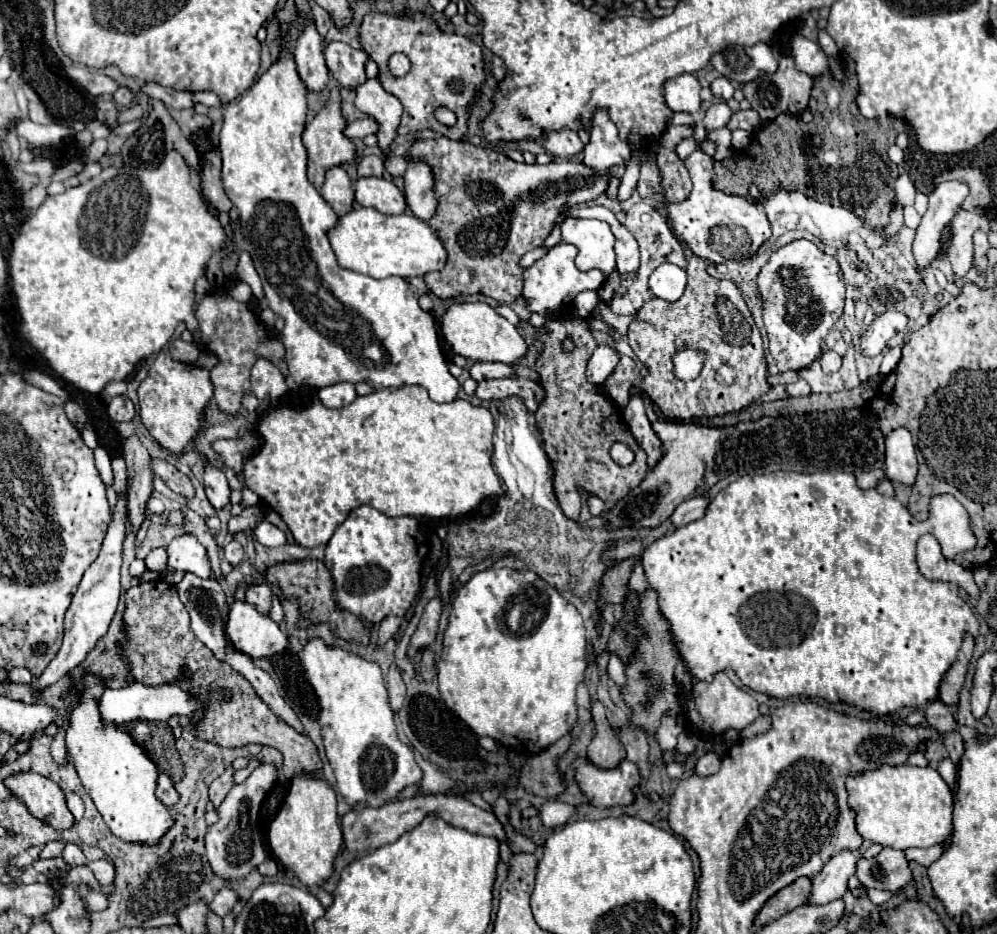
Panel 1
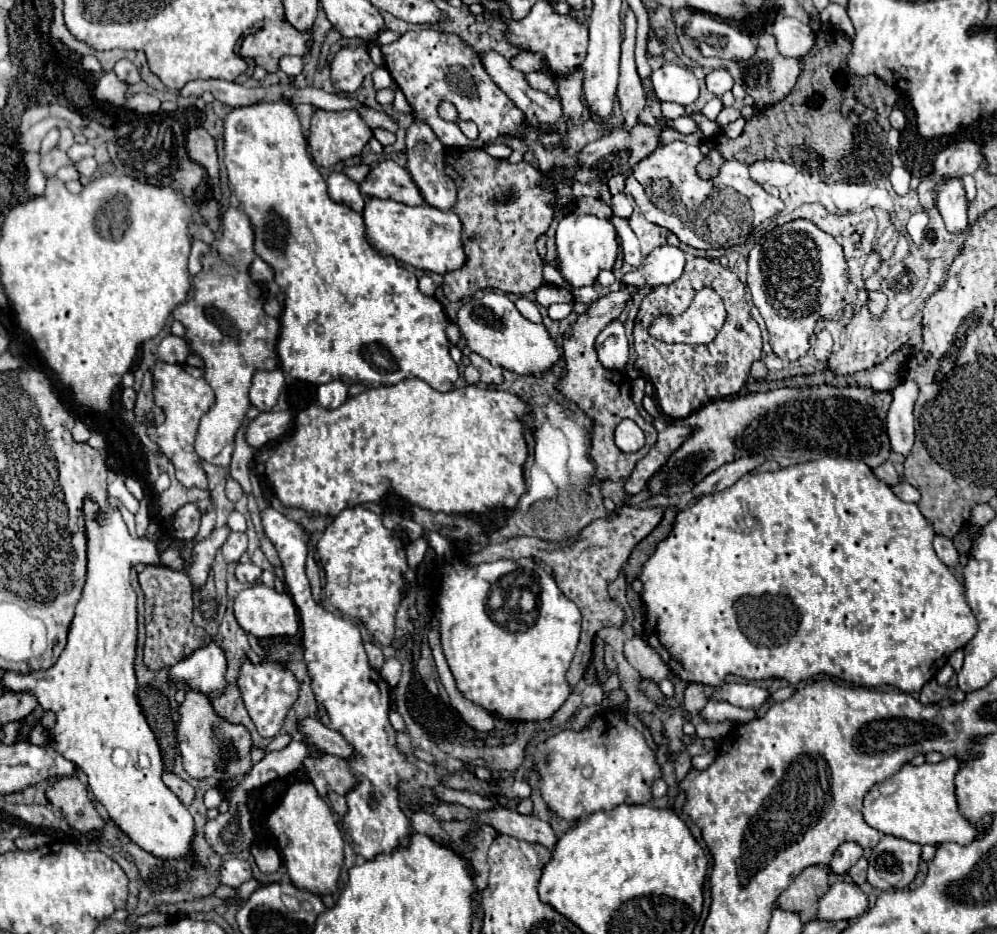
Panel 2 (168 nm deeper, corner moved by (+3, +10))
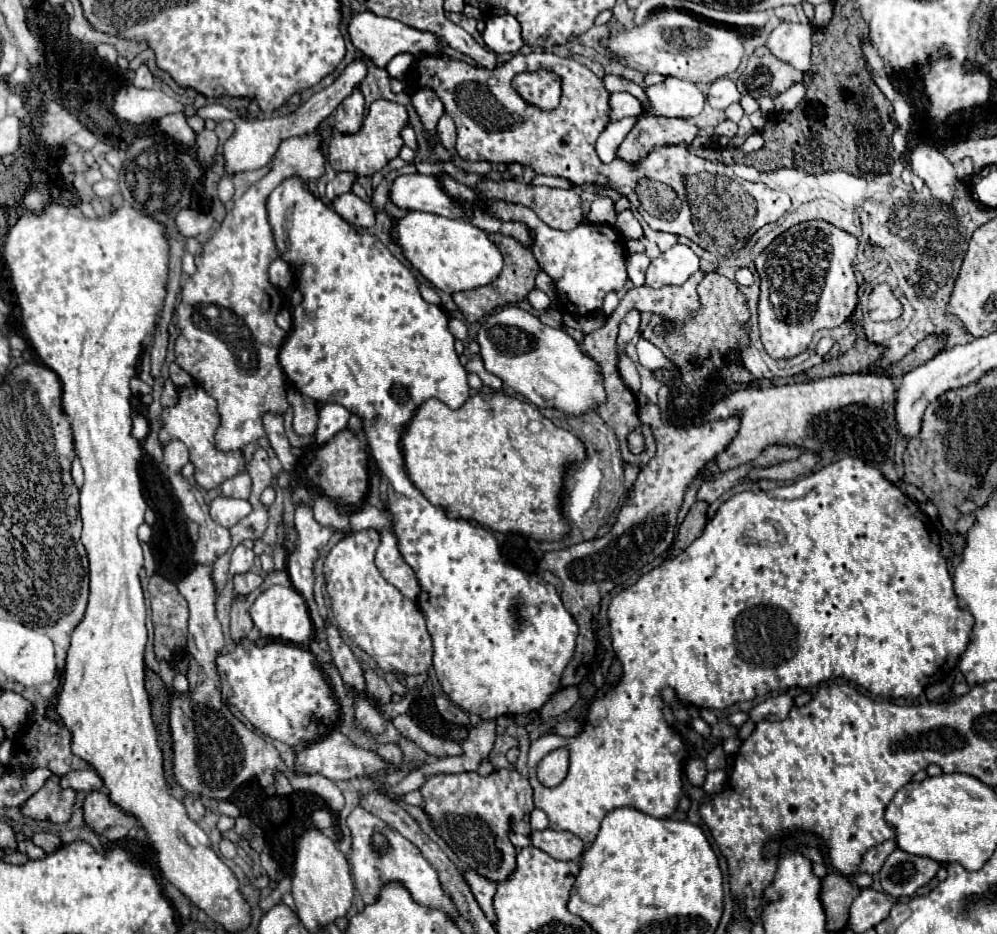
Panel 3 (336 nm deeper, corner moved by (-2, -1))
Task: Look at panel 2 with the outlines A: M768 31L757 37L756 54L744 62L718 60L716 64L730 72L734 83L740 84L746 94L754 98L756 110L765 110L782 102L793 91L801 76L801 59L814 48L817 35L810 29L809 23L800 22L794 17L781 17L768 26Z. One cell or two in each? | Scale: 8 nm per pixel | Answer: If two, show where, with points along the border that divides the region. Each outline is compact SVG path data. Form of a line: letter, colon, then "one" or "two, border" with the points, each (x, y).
A: two, border (767, 31), (773, 36), (777, 49), (783, 55), (795, 57), (799, 60)

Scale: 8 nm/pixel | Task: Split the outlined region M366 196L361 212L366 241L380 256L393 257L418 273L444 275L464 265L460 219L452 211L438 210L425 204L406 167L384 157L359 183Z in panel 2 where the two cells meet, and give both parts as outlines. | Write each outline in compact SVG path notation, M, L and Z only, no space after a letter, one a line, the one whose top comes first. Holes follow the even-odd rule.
M384 157L383 161L372 168L359 187L366 198L394 200L408 206L424 204L406 167L398 165L390 157Z
M366 198L363 211L366 241L380 256L393 257L418 273L444 275L464 265L460 219L452 211L438 210L429 204L408 206L394 200Z

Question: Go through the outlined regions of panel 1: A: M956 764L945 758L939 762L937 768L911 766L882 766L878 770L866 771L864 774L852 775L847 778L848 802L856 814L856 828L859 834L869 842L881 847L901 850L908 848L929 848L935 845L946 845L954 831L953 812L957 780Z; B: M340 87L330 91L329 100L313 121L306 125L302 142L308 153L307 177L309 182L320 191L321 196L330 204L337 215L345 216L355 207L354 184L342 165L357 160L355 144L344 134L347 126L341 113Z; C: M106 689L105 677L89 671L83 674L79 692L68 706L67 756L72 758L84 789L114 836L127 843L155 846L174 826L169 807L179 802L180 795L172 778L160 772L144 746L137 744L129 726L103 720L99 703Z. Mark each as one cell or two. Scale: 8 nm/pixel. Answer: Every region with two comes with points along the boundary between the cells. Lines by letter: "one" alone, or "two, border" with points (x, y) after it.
A: two, border (936, 768), (940, 777), (953, 789)
B: two, border (341, 166), (331, 167), (325, 173), (325, 179), (319, 189)
C: two, border (160, 772), (158, 774), (155, 794), (168, 807)

